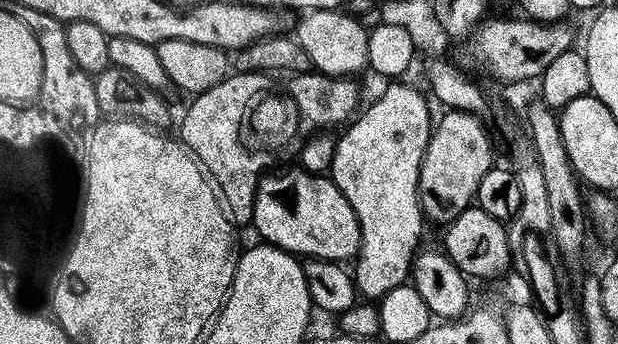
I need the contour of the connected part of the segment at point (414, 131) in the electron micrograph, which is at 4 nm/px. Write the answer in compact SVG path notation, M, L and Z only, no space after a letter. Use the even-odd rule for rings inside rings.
M393 81L391 83L393 86L386 87L385 90L381 92L380 99L378 99L377 102L372 102L365 108L364 115L361 116L360 114L355 120L347 123L346 129L348 129L348 131L346 131L344 135L339 135L339 137L335 139L336 155L333 156L333 162L330 169L332 182L340 189L342 196L346 196L350 208L354 208L354 216L360 225L360 253L357 254L354 259L354 265L356 265L356 270L354 269L354 277L356 279L359 293L368 300L380 300L389 290L392 289L393 286L403 286L409 281L412 272L413 258L421 249L422 244L420 244L420 237L424 234L424 226L426 227L424 213L420 211L420 169L422 168L422 156L428 147L429 138L432 137L434 114L432 118L431 112L428 111L429 99L427 97L424 99L414 87L403 86L400 82L403 81Z

